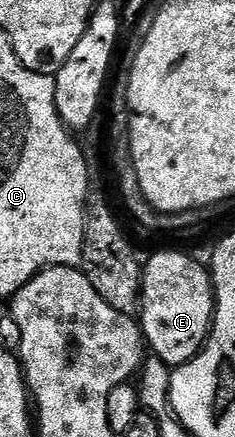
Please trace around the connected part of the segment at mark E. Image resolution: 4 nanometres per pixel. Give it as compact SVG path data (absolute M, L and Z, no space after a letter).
M159 251L142 264L141 334L150 354L174 369L197 357L215 320L211 272L183 251Z

